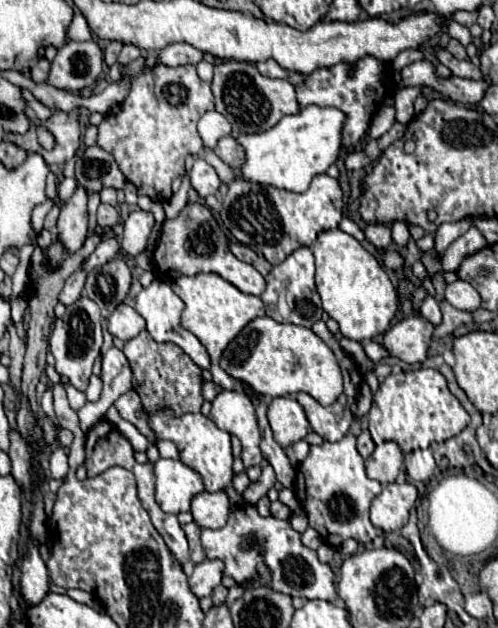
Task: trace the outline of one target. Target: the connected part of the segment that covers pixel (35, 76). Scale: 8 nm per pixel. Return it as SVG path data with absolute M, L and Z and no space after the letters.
M41 58L38 64L32 69L31 77L36 83L43 83L47 79L50 70L50 62L45 58Z

